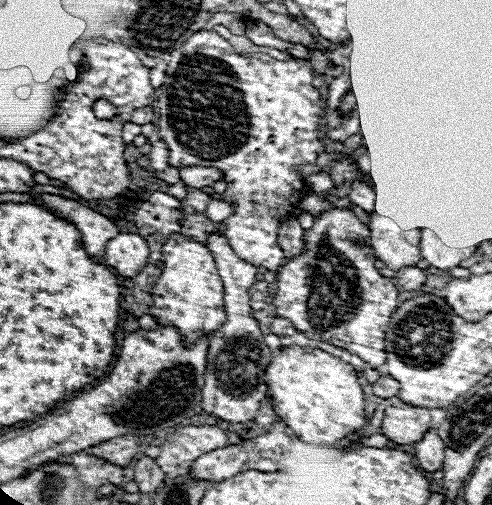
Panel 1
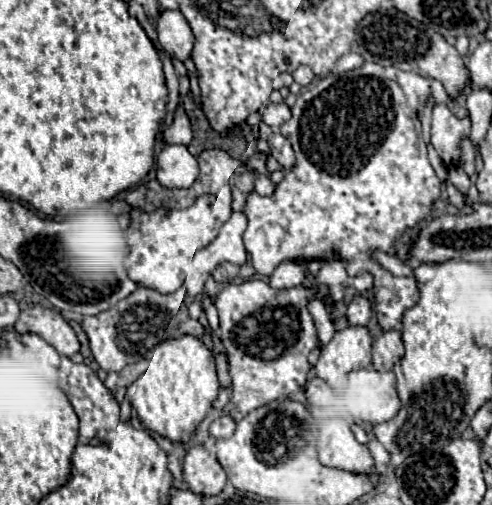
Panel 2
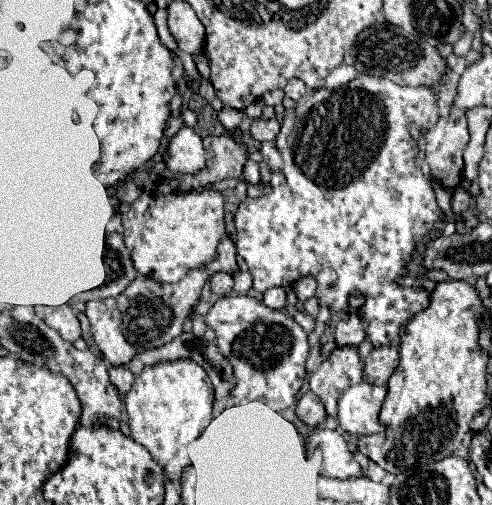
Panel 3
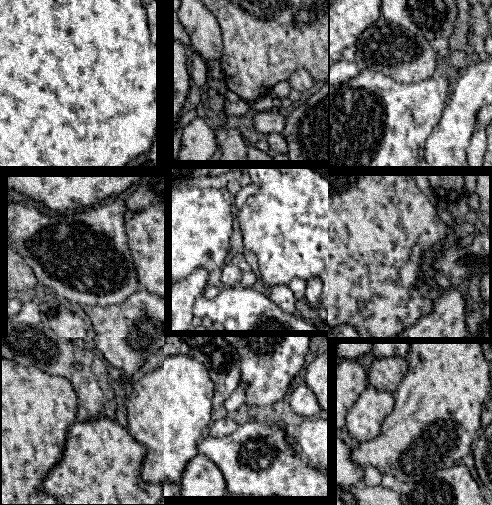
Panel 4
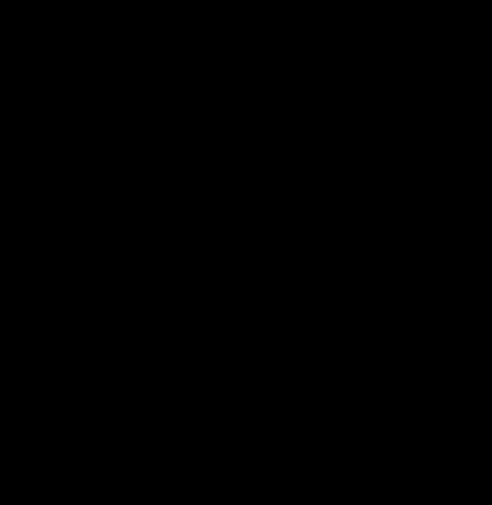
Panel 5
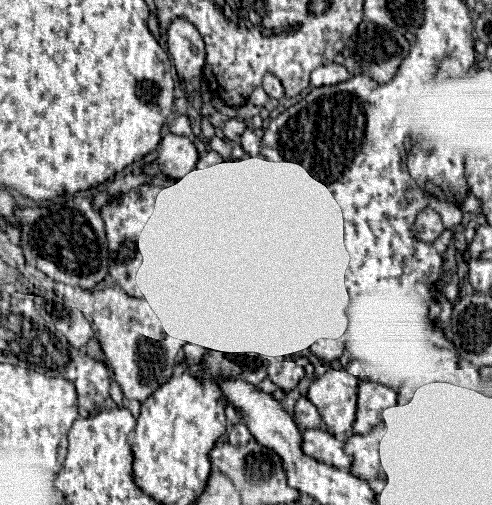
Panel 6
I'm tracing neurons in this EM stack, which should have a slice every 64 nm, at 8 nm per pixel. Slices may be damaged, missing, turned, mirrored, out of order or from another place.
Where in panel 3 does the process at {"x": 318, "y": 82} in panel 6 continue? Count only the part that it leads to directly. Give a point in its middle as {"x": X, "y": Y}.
{"x": 344, "y": 74}

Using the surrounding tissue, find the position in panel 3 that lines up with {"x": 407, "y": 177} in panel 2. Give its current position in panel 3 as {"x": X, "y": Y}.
{"x": 402, "y": 191}

